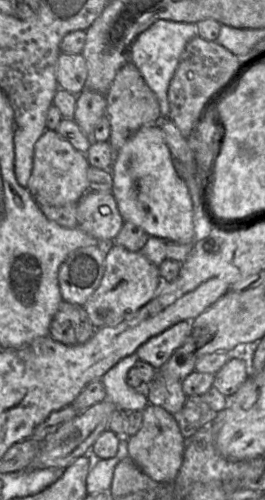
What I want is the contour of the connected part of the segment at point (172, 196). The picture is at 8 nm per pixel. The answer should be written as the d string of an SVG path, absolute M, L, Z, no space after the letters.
M159 124L144 126L135 132L115 154L110 172L112 194L124 222L134 223L149 236L165 241L195 242L192 197L174 168Z

